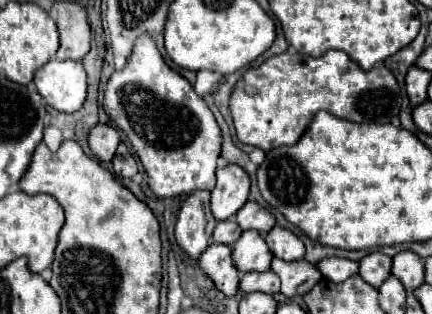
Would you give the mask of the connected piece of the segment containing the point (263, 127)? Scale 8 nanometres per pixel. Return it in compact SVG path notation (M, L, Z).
M287 50L251 68L237 82L231 94L229 110L235 122L237 136L243 144L263 148L265 152L281 144L297 144L301 132L309 128L309 120L319 110L327 110L351 122L383 124L391 120L399 124L401 90L389 70L375 68L363 72L345 52L329 50L319 58Z

